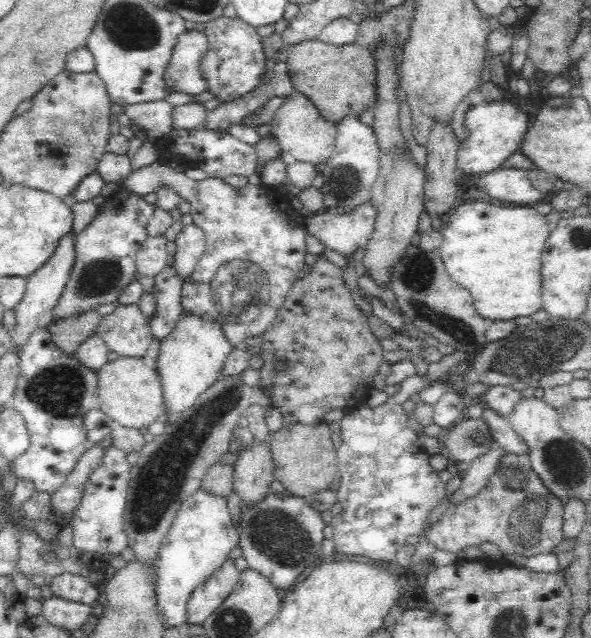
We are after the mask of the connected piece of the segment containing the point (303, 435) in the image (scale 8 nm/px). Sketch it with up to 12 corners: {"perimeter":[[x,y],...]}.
{"perimeter":[[329,424],[271,431],[274,477],[291,495],[339,476]]}

